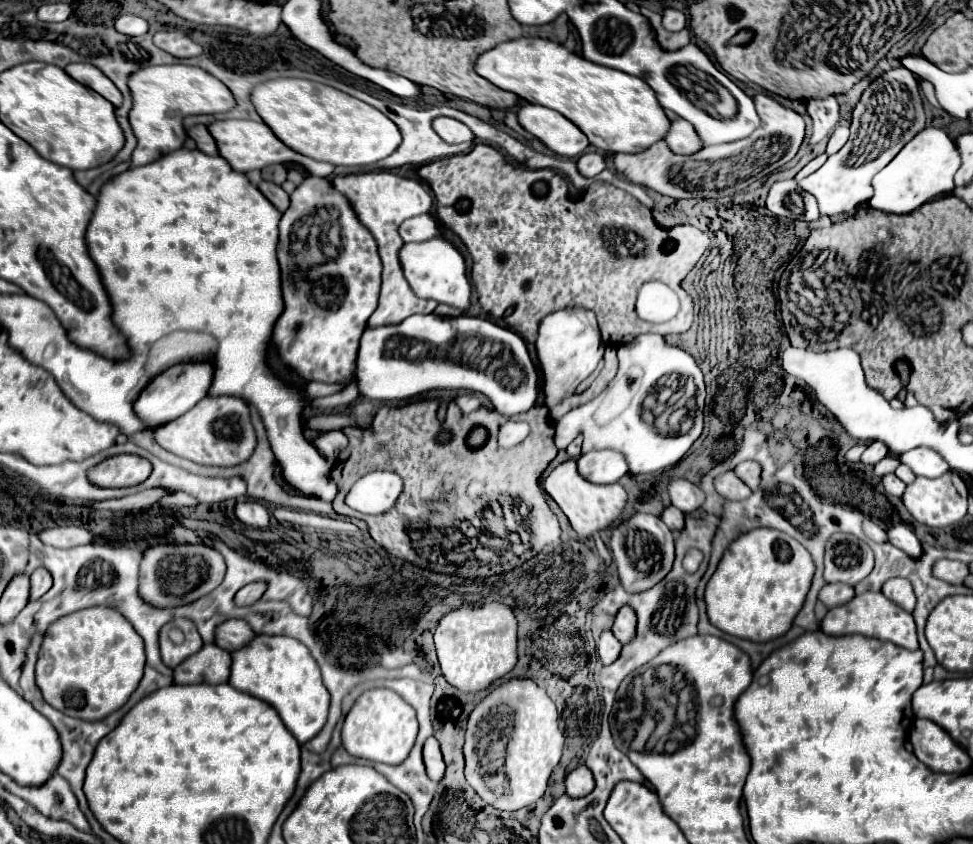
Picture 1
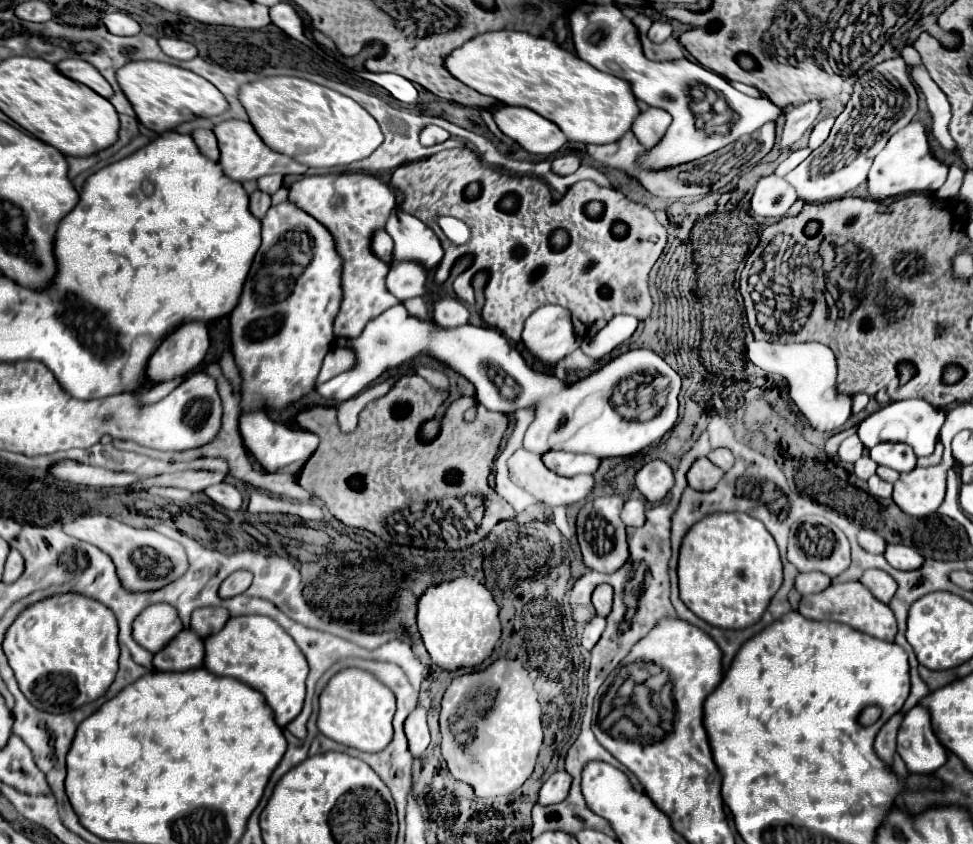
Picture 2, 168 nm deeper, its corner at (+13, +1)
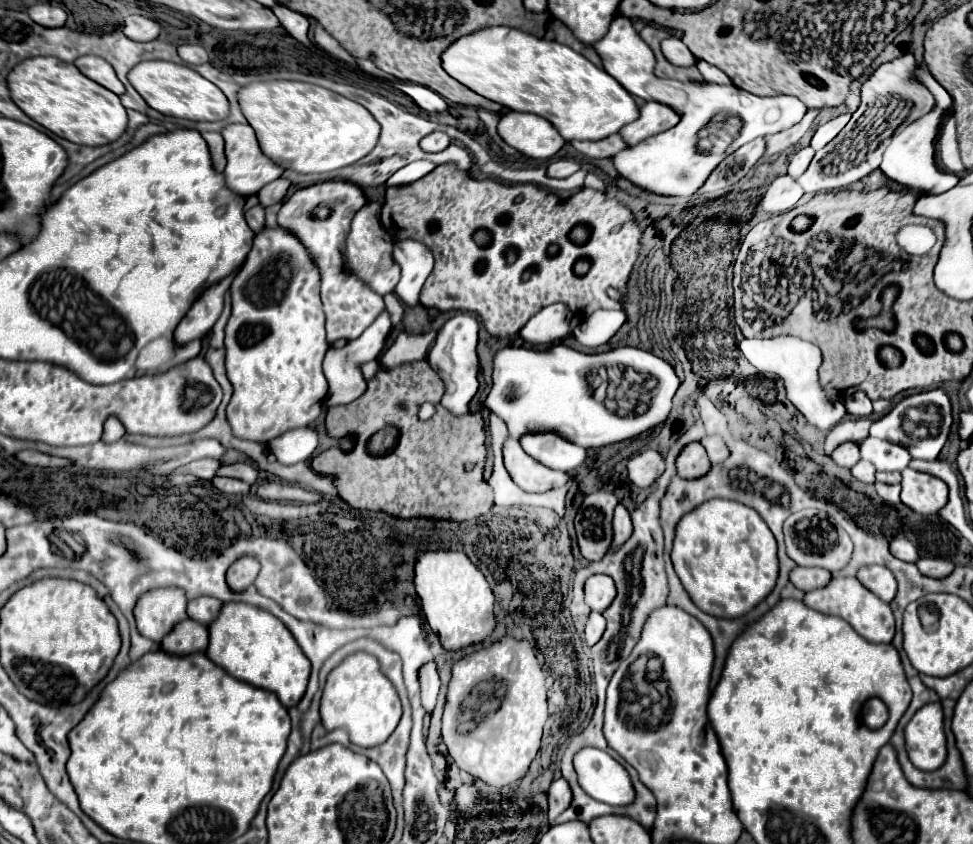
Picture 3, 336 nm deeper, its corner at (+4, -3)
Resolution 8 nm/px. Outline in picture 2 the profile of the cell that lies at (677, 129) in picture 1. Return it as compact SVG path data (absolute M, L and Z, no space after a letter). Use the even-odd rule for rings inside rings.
M649 107L633 123L633 133L649 149L649 147L655 147L661 141L661 137L669 129L669 125L671 125L671 115L667 111Z

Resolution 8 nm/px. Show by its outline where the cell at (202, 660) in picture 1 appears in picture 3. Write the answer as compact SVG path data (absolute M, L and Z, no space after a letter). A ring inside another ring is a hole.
M194 619L180 621L160 641L160 647L164 651L176 653L176 655L188 655L188 653L204 651L208 647L208 629Z

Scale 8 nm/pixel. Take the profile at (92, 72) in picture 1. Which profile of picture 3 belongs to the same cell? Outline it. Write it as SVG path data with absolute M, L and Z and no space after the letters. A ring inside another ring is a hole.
M82 55L82 57L78 57L78 59L74 61L74 65L76 65L88 79L100 83L102 87L110 89L110 91L116 93L116 95L122 95L124 85L118 81L118 77L116 77L112 65L110 65L108 61L104 61L102 57L98 57L98 55Z

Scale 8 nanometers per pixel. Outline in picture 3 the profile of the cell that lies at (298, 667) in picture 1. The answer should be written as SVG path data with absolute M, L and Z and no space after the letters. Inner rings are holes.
M236 601L222 603L218 617L208 625L206 653L232 677L276 693L280 703L288 709L296 705L306 691L310 661L306 659L306 655L302 655L302 649L298 647L288 627L260 607Z

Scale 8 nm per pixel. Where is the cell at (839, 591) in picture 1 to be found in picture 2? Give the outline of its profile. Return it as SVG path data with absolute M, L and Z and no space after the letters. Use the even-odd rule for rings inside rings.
M799 573L795 579L795 589L801 595L811 595L811 593L821 593L831 585L831 579L825 573Z

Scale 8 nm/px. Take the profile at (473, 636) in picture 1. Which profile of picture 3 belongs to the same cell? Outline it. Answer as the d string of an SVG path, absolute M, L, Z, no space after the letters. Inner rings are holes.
M422 551L414 565L414 585L418 597L422 599L422 613L426 615L432 631L438 633L444 649L456 651L472 643L480 643L492 633L496 625L492 589L464 551Z

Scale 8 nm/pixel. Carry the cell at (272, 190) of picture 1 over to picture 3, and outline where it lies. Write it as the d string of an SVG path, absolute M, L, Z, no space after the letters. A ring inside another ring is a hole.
M260 205L248 209L248 211L244 213L244 217L246 217L248 227L250 227L254 233L260 233L260 231L264 229L264 209L262 209Z

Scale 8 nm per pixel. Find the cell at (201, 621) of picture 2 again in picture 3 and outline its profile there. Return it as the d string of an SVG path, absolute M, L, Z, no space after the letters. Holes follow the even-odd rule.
M198 597L198 599L192 599L188 601L188 607L186 607L186 613L190 619L196 619L204 625L212 623L212 619L218 615L220 611L220 601L214 599L214 597Z

